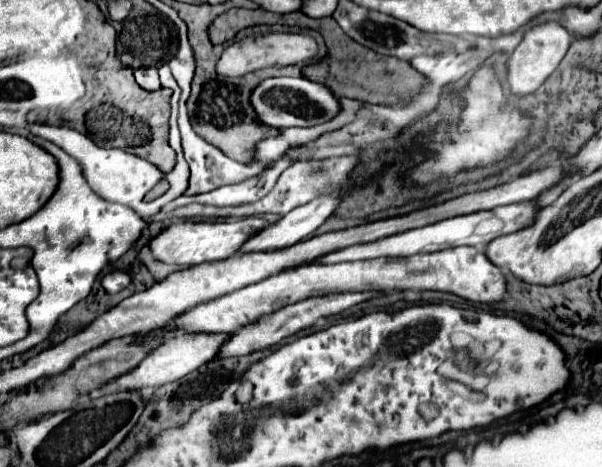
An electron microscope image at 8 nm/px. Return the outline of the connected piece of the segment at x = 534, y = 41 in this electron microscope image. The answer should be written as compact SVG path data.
M551 20L551 22L543 22L543 24L529 28L525 32L523 42L515 48L515 52L511 54L511 60L509 60L511 92L515 96L525 96L525 94L535 92L547 80L547 76L559 66L559 62L567 54L569 46L571 46L571 34L559 22Z

